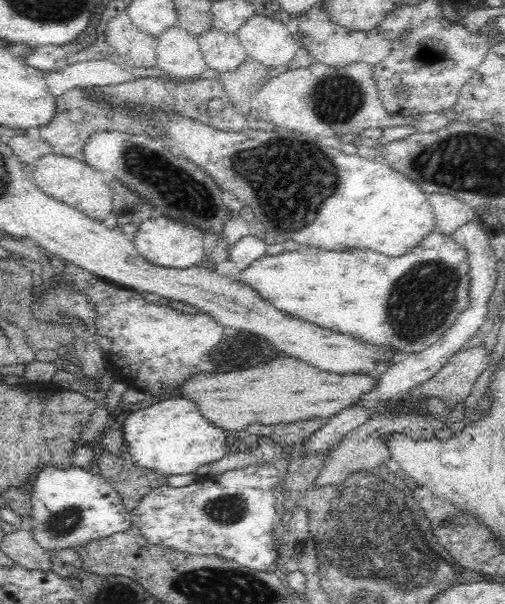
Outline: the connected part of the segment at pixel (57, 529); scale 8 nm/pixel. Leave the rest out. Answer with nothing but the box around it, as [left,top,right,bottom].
[20,466,133,554]

